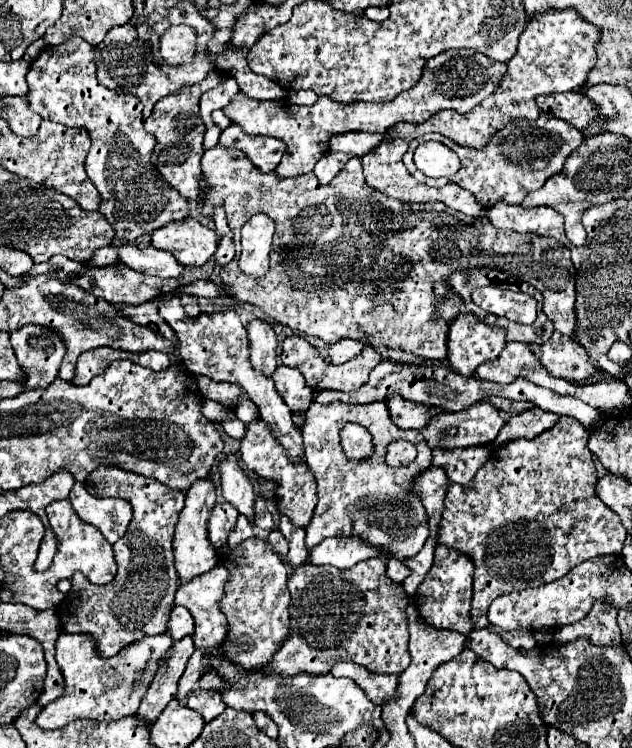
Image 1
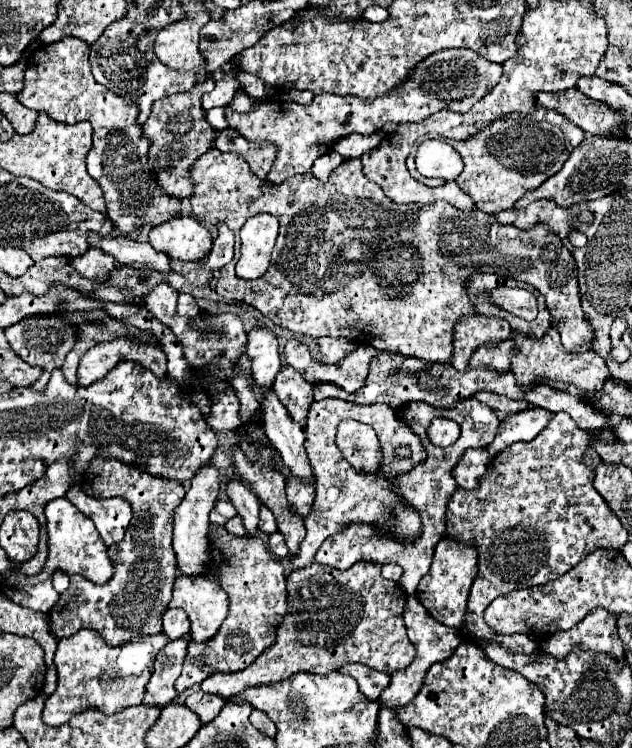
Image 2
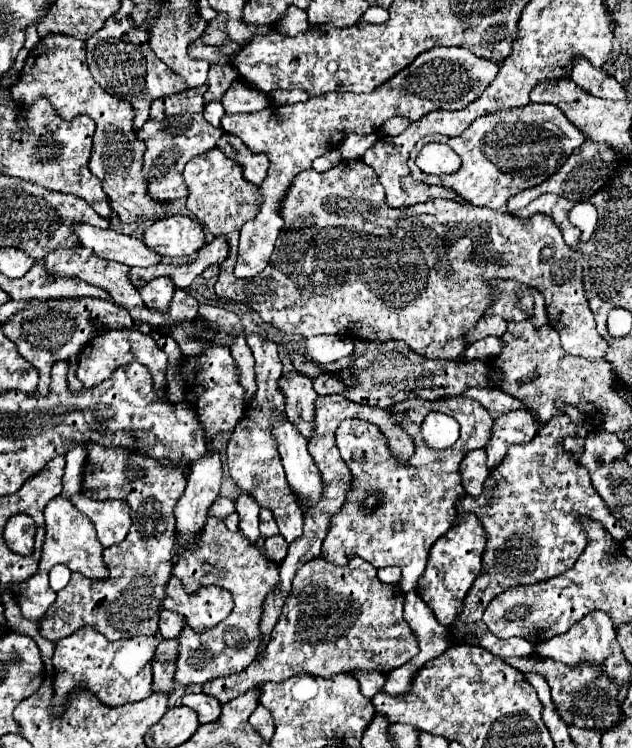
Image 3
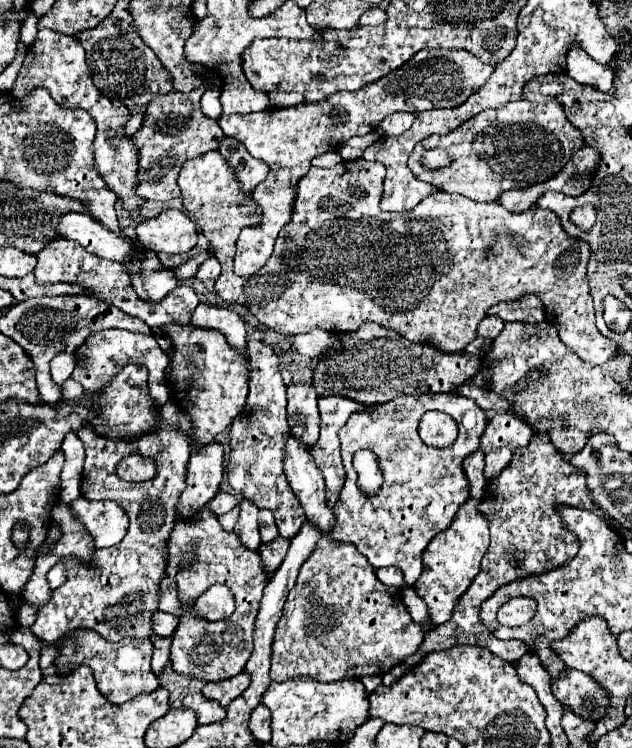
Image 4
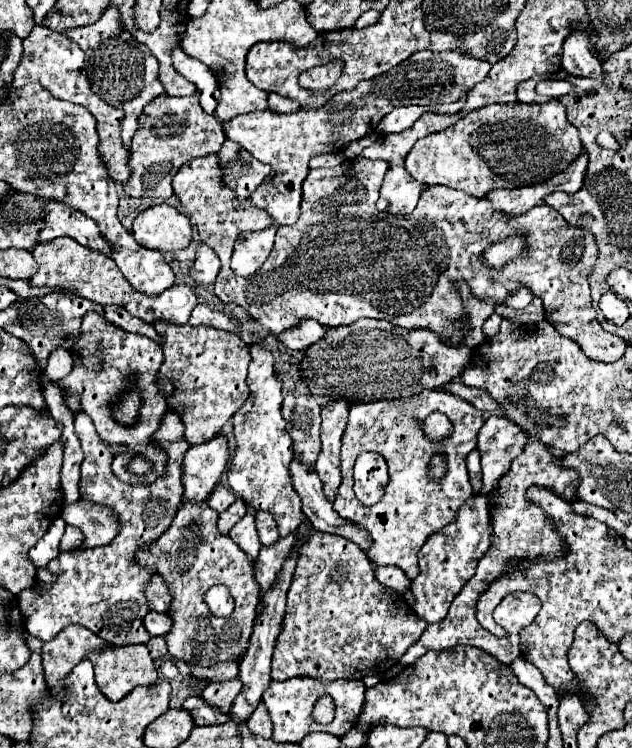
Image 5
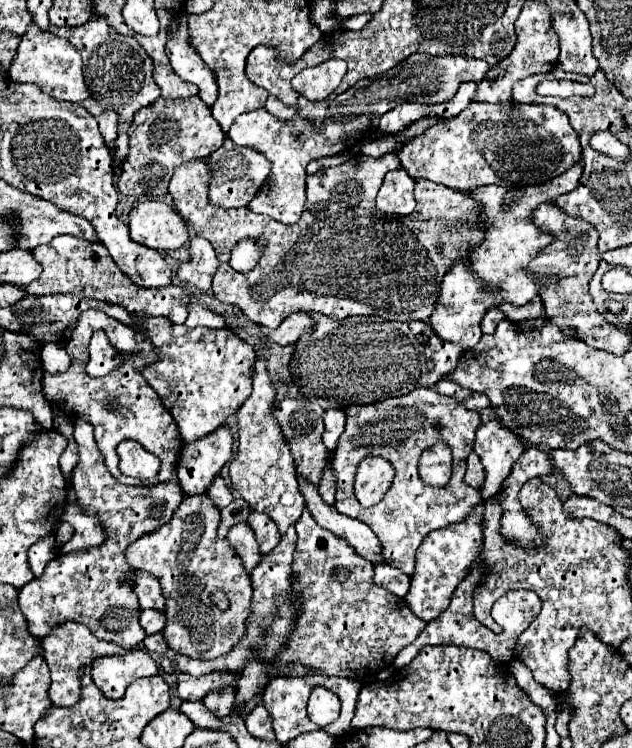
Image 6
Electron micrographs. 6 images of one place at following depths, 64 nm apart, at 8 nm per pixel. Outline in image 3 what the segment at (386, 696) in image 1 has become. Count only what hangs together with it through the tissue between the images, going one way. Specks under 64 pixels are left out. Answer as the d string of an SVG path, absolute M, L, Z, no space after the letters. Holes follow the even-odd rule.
M356 672L354 676L360 682L360 690L366 698L372 698L376 692L380 692L384 686L384 680L386 680L384 674L380 674L380 672Z

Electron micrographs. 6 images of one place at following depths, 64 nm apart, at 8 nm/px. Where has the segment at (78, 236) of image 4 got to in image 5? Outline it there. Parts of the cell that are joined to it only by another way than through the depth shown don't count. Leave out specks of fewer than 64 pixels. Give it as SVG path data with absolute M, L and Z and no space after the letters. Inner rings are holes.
M48 200L46 206L46 216L42 218L42 230L38 232L38 242L48 242L58 236L70 236L78 240L80 244L100 250L106 256L110 256L110 246L102 238L100 230L96 228L96 222L88 216L84 216L78 210L72 210L60 202Z

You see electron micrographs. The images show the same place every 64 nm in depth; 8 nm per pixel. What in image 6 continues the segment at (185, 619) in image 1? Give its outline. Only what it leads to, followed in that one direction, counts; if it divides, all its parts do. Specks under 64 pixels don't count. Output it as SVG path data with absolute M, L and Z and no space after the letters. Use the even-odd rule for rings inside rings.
M142 610L140 612L140 624L142 624L146 634L162 632L164 622L166 622L166 618L164 618L162 610Z

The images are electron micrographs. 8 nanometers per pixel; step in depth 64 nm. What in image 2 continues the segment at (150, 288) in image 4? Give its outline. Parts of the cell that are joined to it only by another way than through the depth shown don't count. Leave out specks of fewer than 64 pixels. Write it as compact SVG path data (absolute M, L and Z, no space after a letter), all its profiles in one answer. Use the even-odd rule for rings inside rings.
M160 282L160 284L156 284L156 288L152 288L144 296L144 306L162 324L172 326L174 318L176 318L176 300L178 300L178 292L170 284Z

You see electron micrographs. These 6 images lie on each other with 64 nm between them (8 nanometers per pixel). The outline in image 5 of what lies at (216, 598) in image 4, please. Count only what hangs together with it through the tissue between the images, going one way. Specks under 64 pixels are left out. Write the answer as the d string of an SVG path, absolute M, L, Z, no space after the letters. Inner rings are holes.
M214 586L214 588L210 588L204 600L210 606L210 610L212 610L214 616L230 616L232 614L234 600L232 600L232 596L230 596L230 592L228 592L226 586Z

